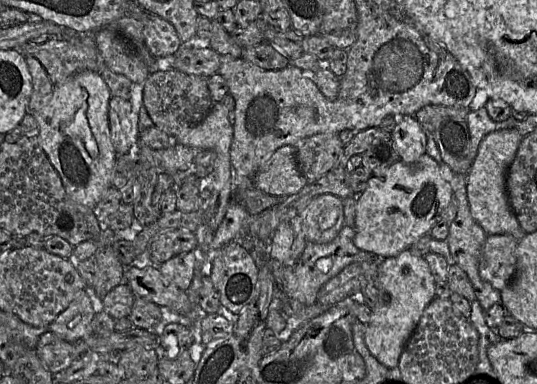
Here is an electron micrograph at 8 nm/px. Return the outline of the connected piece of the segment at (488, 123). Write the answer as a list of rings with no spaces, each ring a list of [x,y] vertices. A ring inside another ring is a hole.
[[[484,107],[474,111],[470,111],[466,123],[470,135],[469,160],[473,162],[475,159],[478,147],[482,139],[489,133],[502,129],[511,129],[516,123],[516,119],[509,117],[505,121],[493,121]]]

